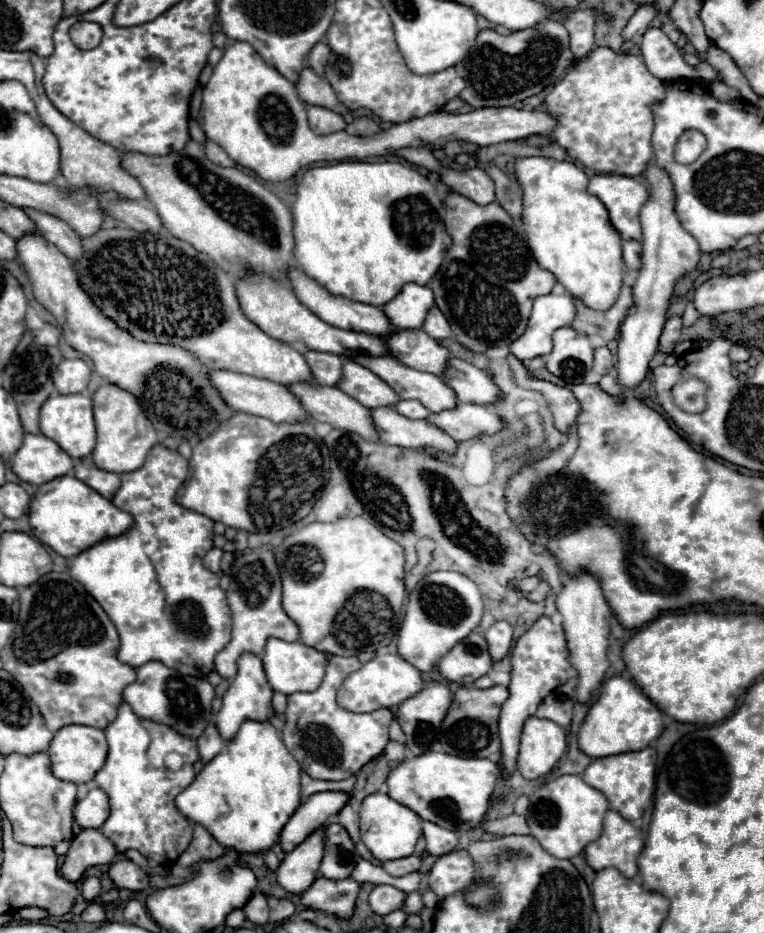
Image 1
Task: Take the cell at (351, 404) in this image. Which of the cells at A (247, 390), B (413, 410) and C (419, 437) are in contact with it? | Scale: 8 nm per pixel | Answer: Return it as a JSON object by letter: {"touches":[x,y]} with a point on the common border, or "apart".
{"A":{"touches":[298,401]},"B":"apart","C":{"touches":[373,424]}}

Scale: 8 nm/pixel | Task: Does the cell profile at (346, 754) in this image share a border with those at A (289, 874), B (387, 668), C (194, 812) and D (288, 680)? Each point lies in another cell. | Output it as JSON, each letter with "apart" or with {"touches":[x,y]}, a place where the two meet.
{"A":"apart","B":{"touches":[348,709]},"C":{"touches":[290,751]},"D":{"touches":[318,686]}}

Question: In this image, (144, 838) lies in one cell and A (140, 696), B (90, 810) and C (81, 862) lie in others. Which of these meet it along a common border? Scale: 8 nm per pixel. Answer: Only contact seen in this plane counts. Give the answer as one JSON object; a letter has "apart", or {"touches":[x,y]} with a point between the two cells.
{"A":{"touches":[141,717]},"B":{"touches":[108,803]},"C":{"touches":[109,839]}}

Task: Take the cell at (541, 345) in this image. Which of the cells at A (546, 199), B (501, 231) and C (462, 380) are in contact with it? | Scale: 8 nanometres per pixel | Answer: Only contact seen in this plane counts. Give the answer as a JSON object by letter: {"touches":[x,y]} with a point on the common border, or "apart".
{"A":{"touches":[569,293]},"B":{"touches":[529,316]},"C":"apart"}

